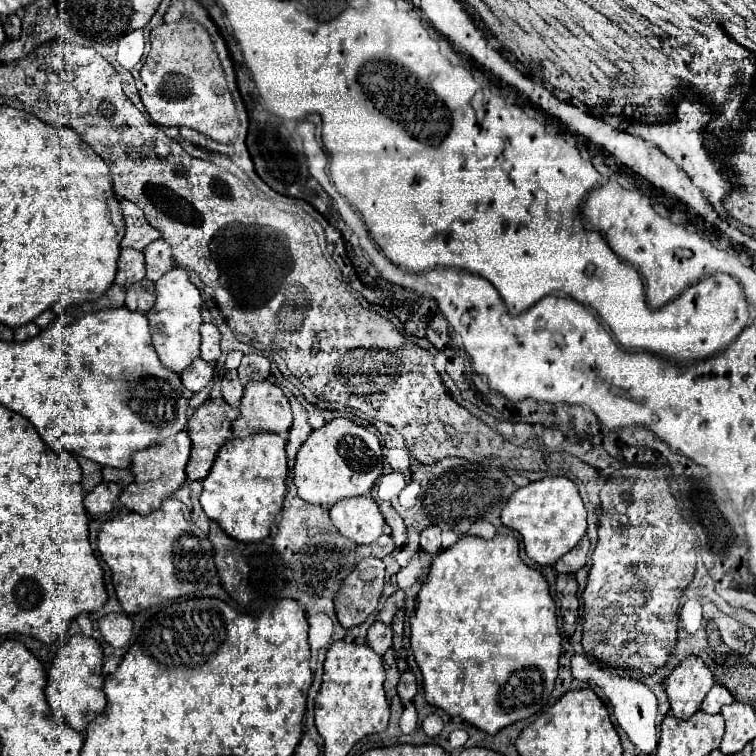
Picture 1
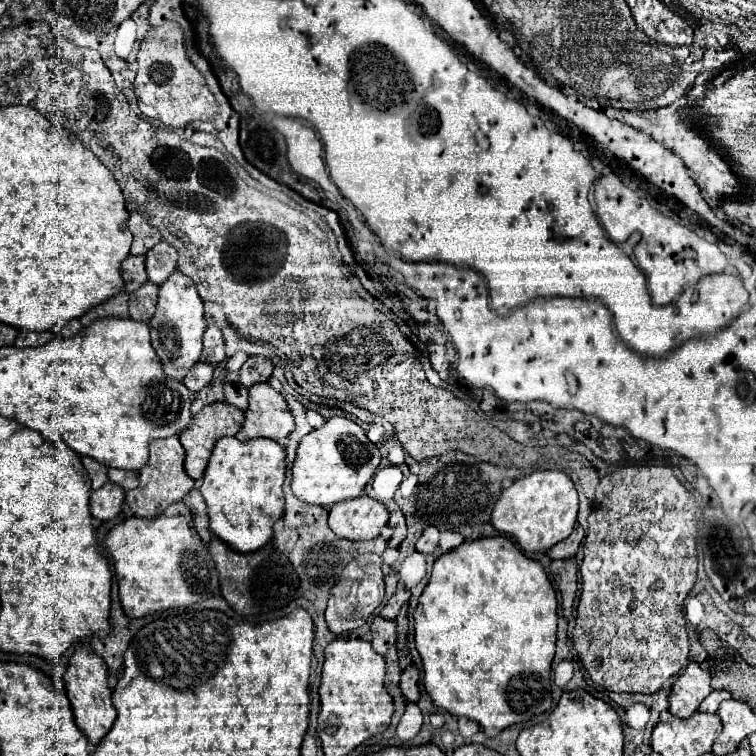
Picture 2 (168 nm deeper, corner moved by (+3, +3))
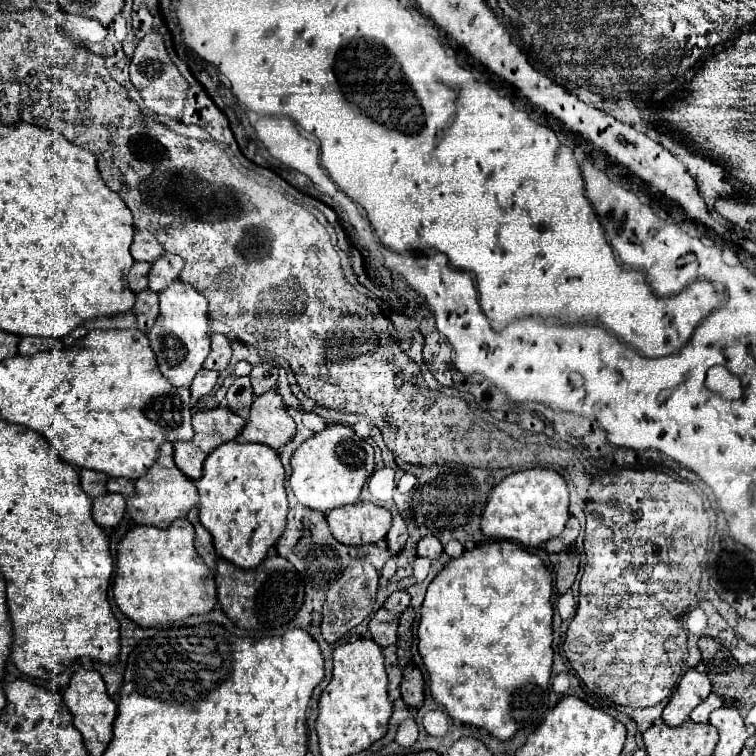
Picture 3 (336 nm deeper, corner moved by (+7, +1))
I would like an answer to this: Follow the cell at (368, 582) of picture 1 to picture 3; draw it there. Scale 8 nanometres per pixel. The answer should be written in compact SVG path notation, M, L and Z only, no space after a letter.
M358 558L344 570L342 578L334 582L334 586L330 586L324 602L322 636L328 644L334 644L338 638L348 634L352 628L356 628L364 618L372 614L376 602L376 590L378 590L378 572L368 560Z

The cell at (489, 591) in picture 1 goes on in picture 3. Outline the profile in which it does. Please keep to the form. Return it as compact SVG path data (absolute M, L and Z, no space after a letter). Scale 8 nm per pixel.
M496 540L496 542L484 542L480 546L476 546L474 550L464 552L458 558L452 558L438 574L436 578L430 582L424 604L422 604L422 618L418 624L418 650L420 656L424 660L424 666L430 674L430 690L432 696L438 704L442 704L446 708L446 712L454 718L460 720L462 724L468 726L478 726L478 728L486 728L492 736L500 738L500 740L510 740L518 730L538 724L544 714L550 708L550 700L548 700L548 682L550 682L550 672L552 672L552 576L546 570L544 562L520 548L518 544L510 542L510 540Z

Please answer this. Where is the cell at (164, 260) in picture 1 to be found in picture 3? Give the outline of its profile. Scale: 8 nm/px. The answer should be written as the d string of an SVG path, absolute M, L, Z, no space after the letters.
M164 254L160 260L152 264L150 270L150 290L160 294L166 286L178 280L180 272L184 268L184 260L176 254Z

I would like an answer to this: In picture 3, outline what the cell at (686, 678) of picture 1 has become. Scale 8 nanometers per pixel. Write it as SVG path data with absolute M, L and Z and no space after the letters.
M694 668L688 670L680 678L674 694L670 696L670 702L666 704L666 708L662 712L662 720L668 726L682 724L690 716L690 712L708 698L710 692L712 692L712 688L710 688L708 676Z

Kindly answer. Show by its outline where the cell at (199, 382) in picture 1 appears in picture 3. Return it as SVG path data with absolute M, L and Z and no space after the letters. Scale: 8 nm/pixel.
M200 370L200 372L196 374L196 378L192 380L192 384L190 384L192 398L194 398L194 400L200 400L202 396L208 396L208 394L214 390L216 380L218 380L218 372Z

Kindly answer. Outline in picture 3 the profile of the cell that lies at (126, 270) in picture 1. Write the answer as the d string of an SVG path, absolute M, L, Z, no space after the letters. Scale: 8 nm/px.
M136 262L130 270L130 290L132 292L140 292L148 288L148 274L150 274L150 266L148 262Z

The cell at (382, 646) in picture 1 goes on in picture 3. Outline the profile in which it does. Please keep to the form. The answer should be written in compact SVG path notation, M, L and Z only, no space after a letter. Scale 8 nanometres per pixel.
M380 608L380 610L372 616L368 630L370 630L370 634L372 634L372 640L378 642L378 646L386 648L386 646L390 646L390 644L396 642L398 616L390 614L386 608Z

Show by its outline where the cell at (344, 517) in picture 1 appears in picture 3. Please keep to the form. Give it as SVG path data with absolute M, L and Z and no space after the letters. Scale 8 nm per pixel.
M372 502L340 506L326 518L332 536L346 546L376 544L388 534L392 526L392 514Z

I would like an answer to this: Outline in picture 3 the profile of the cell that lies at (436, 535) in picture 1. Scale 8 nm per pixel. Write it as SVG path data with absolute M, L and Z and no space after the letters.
M426 536L418 542L418 556L426 556L434 560L434 558L440 558L440 554L442 554L442 544L436 536Z

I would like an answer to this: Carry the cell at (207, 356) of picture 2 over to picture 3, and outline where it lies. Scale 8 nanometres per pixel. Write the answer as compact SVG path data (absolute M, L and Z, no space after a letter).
M212 334L212 352L204 362L206 370L224 370L232 358L230 340L224 334Z

